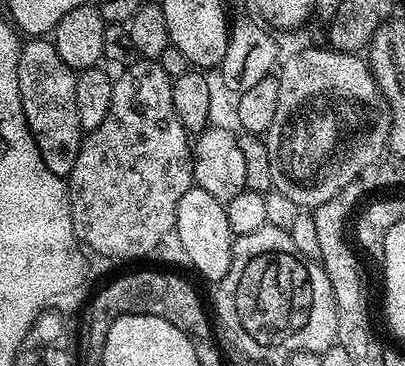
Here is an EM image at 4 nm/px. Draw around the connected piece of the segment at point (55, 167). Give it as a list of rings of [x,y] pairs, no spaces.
[[[31,37],[20,46],[17,61],[17,89],[21,93],[21,109],[25,113],[25,121],[37,145],[37,153],[41,153],[41,161],[45,161],[49,173],[57,173],[64,177],[70,175],[73,165],[77,165],[77,153],[85,138],[81,117],[77,117],[75,76],[76,72],[72,67],[65,65],[65,61],[61,61],[61,53],[57,53],[54,42],[50,38]]]

